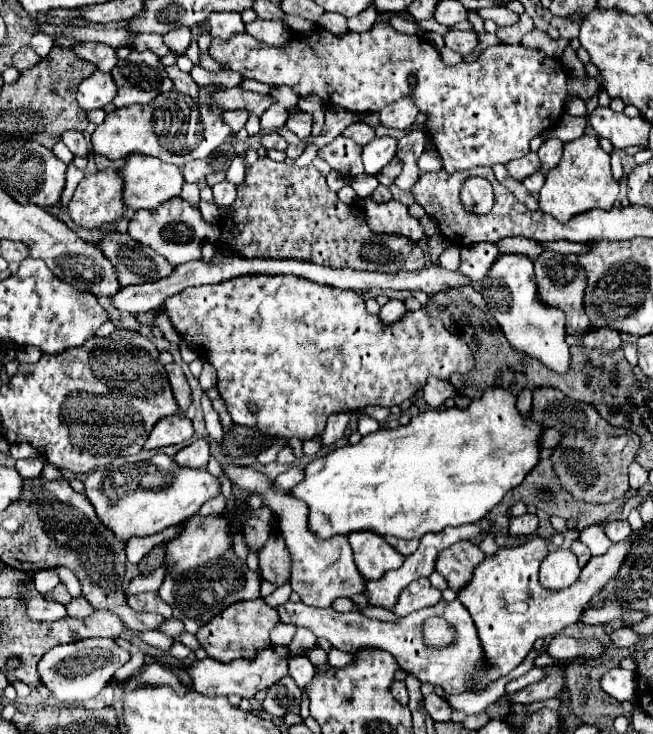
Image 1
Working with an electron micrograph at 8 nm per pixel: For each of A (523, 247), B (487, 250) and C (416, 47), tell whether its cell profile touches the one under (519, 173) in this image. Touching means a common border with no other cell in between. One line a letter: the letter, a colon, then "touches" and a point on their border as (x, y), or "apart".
A: apart
B: apart
C: touches (517, 157)

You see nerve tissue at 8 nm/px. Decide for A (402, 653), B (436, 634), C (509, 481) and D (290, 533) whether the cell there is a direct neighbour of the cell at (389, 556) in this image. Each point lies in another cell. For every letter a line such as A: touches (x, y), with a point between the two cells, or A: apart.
A: apart
B: apart
C: touches (366, 530)
D: touches (354, 560)

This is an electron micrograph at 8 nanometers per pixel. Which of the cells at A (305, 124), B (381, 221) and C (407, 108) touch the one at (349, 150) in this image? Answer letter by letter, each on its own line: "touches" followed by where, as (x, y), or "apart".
A: apart
B: apart
C: apart

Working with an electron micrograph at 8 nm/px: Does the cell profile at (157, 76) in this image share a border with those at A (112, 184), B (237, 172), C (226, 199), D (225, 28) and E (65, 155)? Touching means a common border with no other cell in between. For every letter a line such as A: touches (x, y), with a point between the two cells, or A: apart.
A: apart
B: apart
C: apart
D: apart
E: apart

